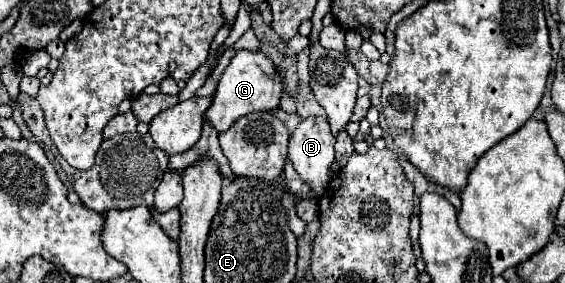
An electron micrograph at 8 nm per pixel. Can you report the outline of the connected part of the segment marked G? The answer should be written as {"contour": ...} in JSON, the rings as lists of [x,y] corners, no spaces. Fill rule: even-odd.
{"contour":[[[239,50],[231,64],[227,66],[225,74],[221,76],[217,90],[213,94],[211,106],[205,110],[203,118],[205,122],[211,122],[211,126],[221,134],[225,132],[237,118],[249,114],[249,112],[263,112],[273,110],[279,106],[279,96],[283,92],[283,80],[275,68],[275,64],[263,54],[263,52],[249,52]]]}

